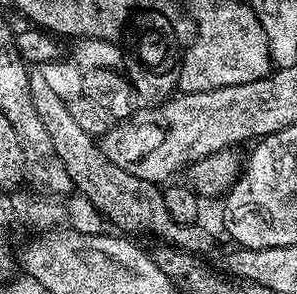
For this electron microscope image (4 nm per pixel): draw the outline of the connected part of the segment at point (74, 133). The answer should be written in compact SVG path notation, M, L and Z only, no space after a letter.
M39 71L29 74L31 83L31 99L35 99L35 111L43 118L46 130L51 135L51 143L55 146L55 155L63 159L63 167L67 167L67 175L71 175L73 188L113 224L117 225L122 234L146 233L149 237L158 237L158 242L173 245L194 255L205 255L213 245L213 237L201 223L188 225L171 219L171 211L167 211L163 192L154 182L139 179L139 175L131 175L131 171L123 171L116 163L111 163L107 155L103 155L100 144L83 126L77 122L70 106L43 79Z

